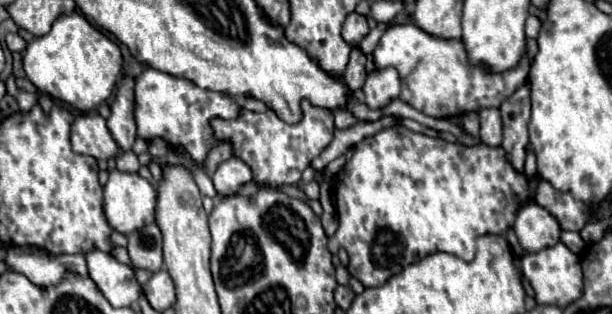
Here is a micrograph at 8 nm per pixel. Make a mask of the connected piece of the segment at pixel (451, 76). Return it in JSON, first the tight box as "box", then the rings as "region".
{"box":[372,23,528,119],"region":[[[412,23],[386,29],[376,49],[372,51],[374,67],[394,67],[400,75],[400,101],[436,119],[450,119],[470,111],[480,111],[484,107],[500,107],[500,103],[508,99],[528,75],[526,55],[516,69],[500,75],[486,75],[480,65],[474,67],[468,63],[462,41],[436,39]]]}

